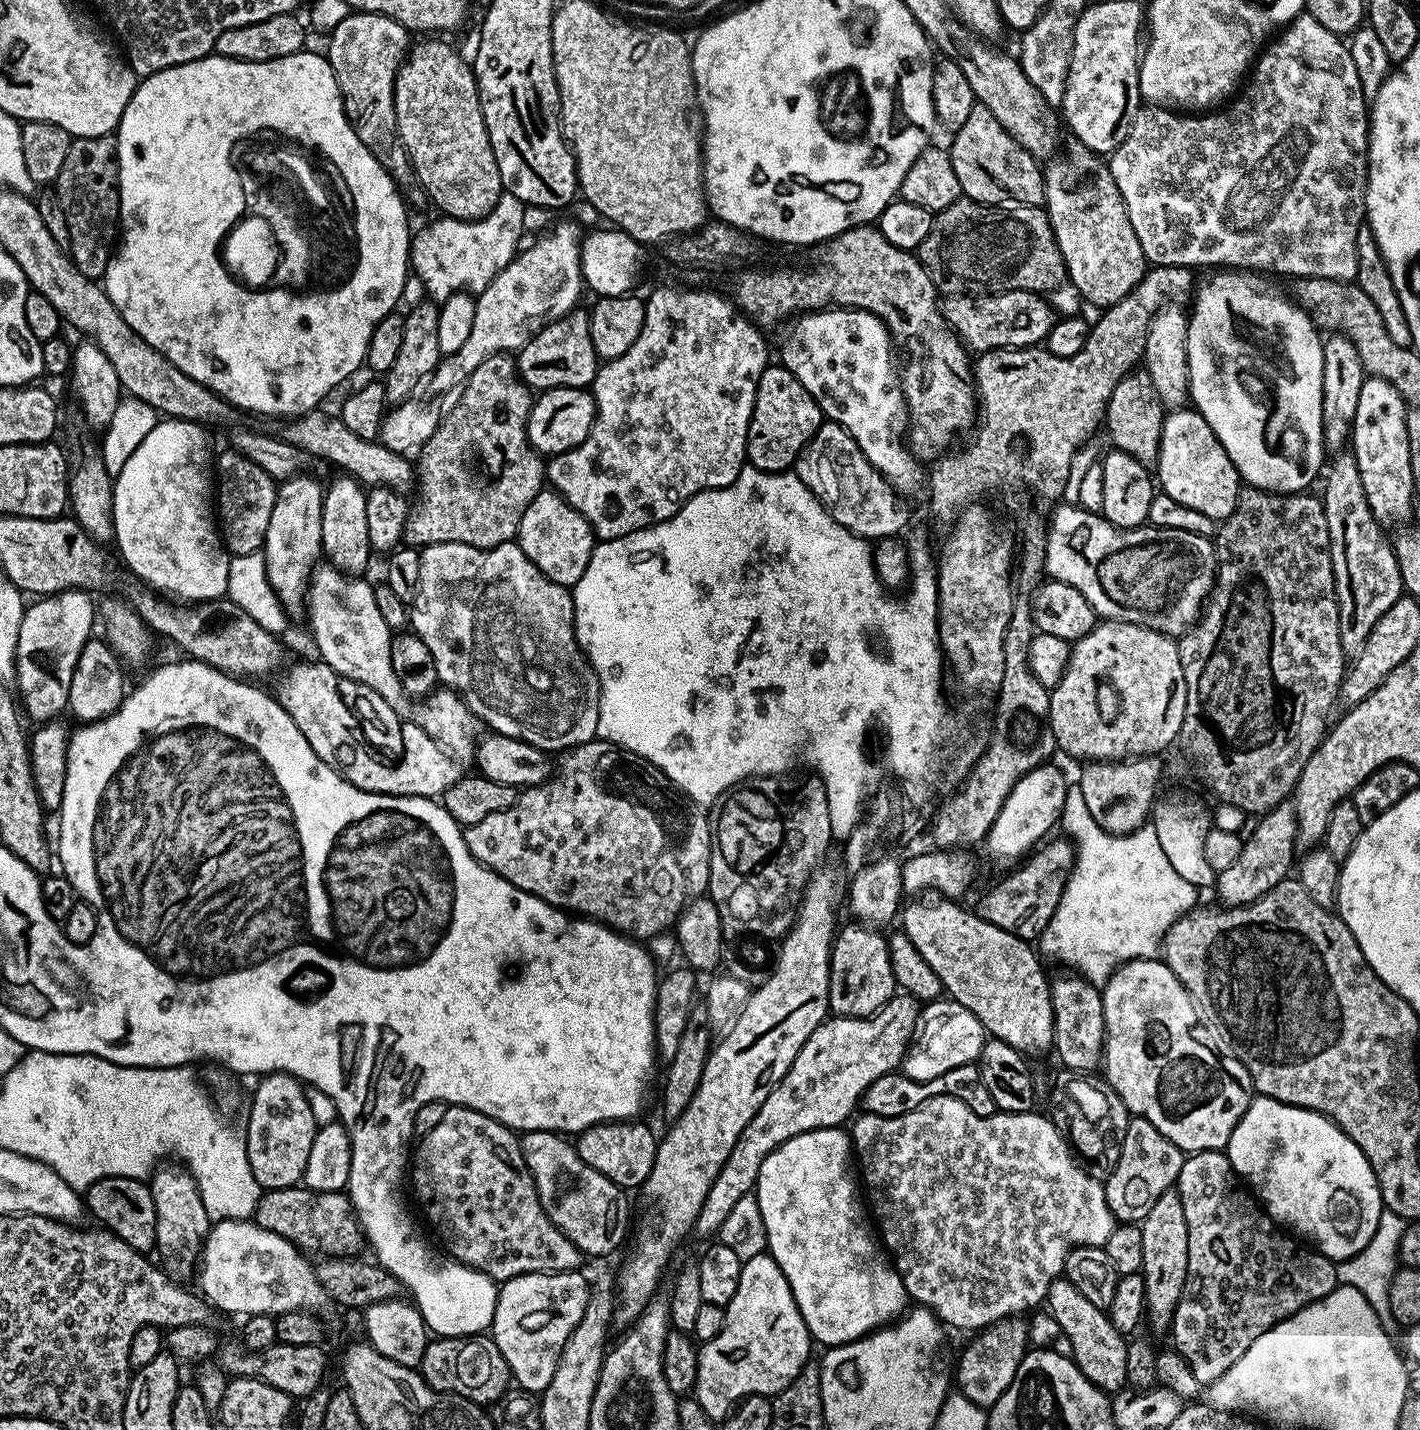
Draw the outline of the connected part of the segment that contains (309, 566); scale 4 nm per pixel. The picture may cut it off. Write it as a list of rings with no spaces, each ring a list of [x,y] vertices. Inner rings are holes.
[[[299,474],[285,480],[276,489],[274,510],[270,514],[270,526],[266,526],[264,561],[270,586],[283,604],[289,617],[303,613],[310,577],[322,556],[322,502],[324,488],[312,476]]]

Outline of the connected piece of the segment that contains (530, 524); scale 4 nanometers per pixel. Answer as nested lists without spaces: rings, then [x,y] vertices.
[[[541,490],[534,502],[526,506],[526,514],[522,514],[518,543],[526,558],[530,558],[530,562],[534,562],[534,566],[538,566],[538,570],[550,578],[550,582],[574,586],[578,578],[582,578],[592,557],[594,533],[586,518],[571,508],[559,492]]]

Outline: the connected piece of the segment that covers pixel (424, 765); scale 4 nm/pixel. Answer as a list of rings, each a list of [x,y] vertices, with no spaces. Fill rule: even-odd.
[[[296,664],[283,669],[280,681],[276,684],[274,699],[290,714],[294,726],[310,742],[314,754],[326,762],[340,776],[344,776],[354,786],[367,792],[390,794],[391,796],[427,796],[429,798],[443,797],[448,788],[455,786],[461,779],[457,761],[434,738],[426,734],[417,724],[396,723],[388,720],[363,720],[359,716],[360,696],[362,689],[355,682],[342,682],[342,678],[328,664]]]

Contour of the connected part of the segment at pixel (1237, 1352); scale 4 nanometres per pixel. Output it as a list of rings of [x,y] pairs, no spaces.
[[[1223,1151],[1191,1153],[1185,1159],[1180,1171],[1178,1191],[1182,1198],[1182,1210],[1186,1210],[1188,1281],[1172,1319],[1170,1337],[1172,1336],[1173,1342],[1176,1343],[1173,1344],[1175,1351],[1180,1352],[1186,1358],[1186,1362],[1190,1362],[1190,1370],[1194,1370],[1194,1378],[1198,1378],[1201,1386],[1207,1386],[1214,1383],[1218,1378],[1222,1378],[1222,1374],[1226,1374],[1226,1370],[1230,1370],[1230,1366],[1234,1366],[1234,1362],[1238,1362],[1238,1358],[1242,1358],[1242,1354],[1246,1354],[1246,1350],[1250,1350],[1250,1342],[1254,1342],[1254,1338],[1258,1338],[1266,1330],[1270,1330],[1276,1324],[1281,1324],[1281,1322],[1286,1318],[1290,1318],[1298,1310],[1302,1310],[1306,1306],[1326,1298],[1326,1294],[1334,1291],[1338,1286],[1336,1264],[1333,1257],[1324,1256],[1319,1250],[1297,1242],[1287,1231],[1281,1230],[1276,1221],[1258,1203],[1255,1195],[1242,1183]]]

